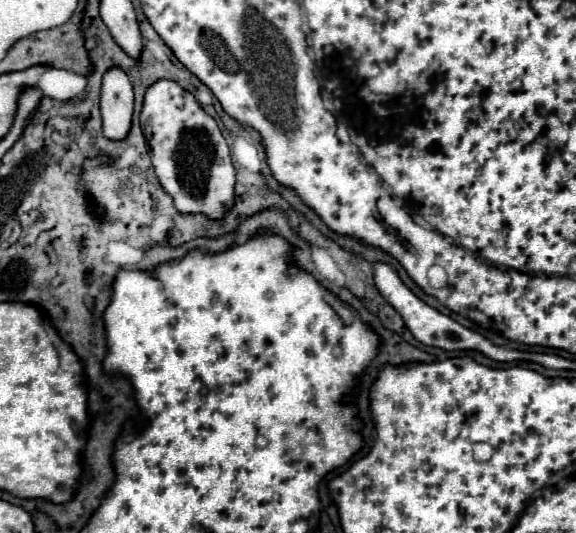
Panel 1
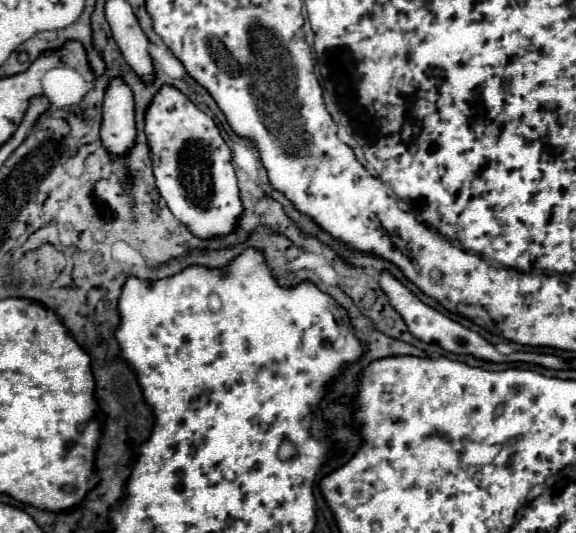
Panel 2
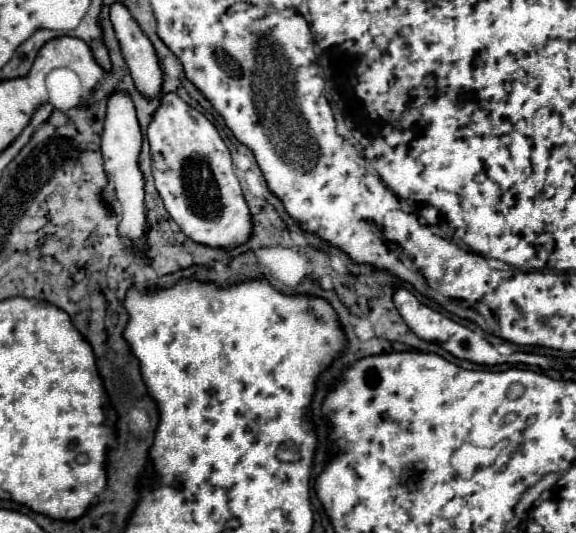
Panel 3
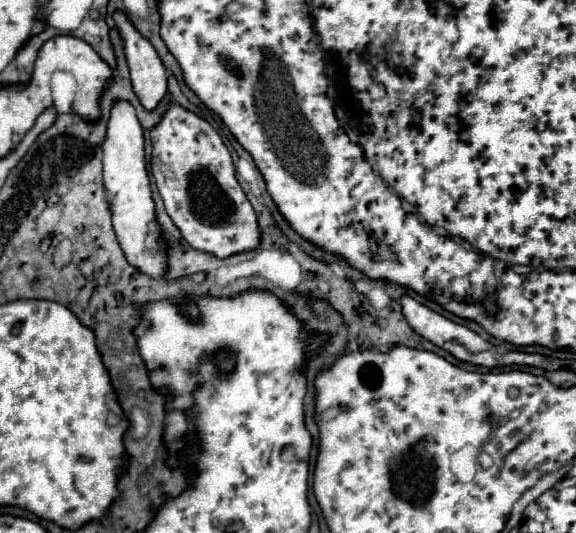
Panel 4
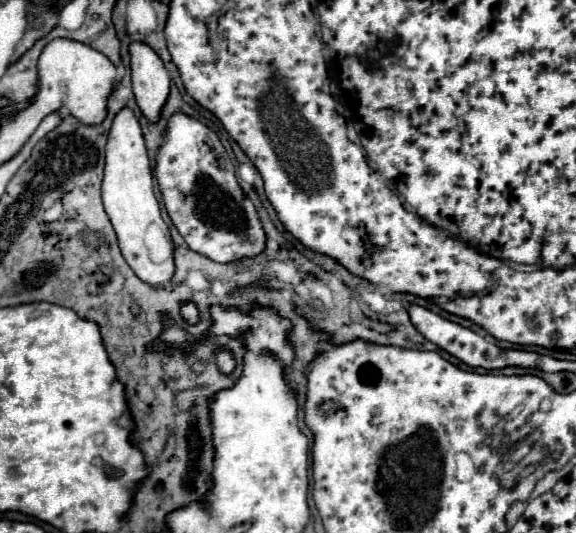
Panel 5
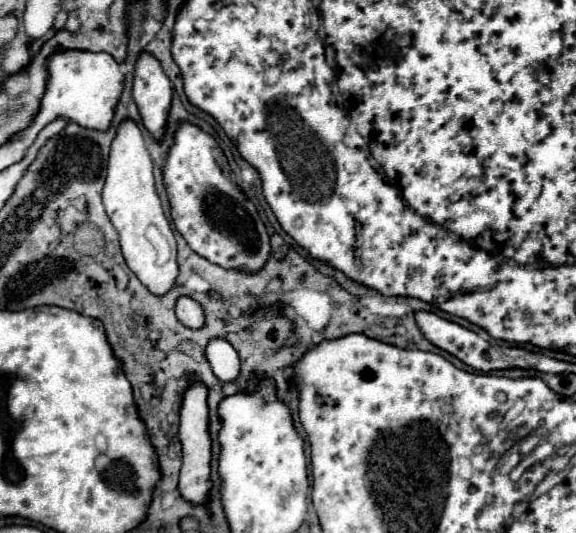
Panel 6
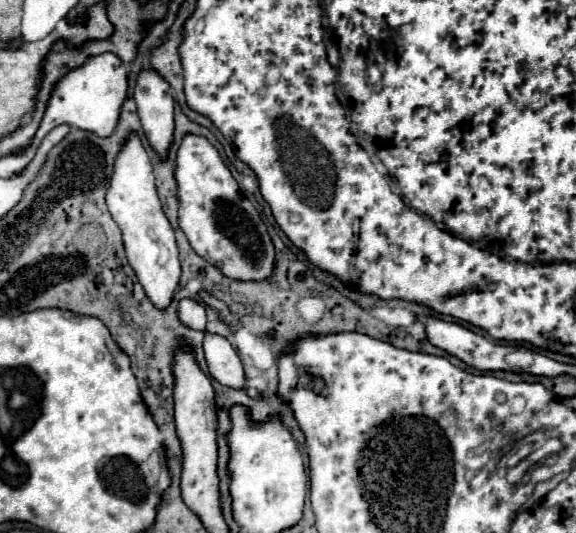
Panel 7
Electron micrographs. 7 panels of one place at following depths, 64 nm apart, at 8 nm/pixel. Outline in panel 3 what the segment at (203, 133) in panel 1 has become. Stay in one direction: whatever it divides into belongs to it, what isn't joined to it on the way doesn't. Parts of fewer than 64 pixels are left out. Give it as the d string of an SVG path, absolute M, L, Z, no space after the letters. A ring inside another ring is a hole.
M168 92L162 94L146 136L152 152L156 190L182 232L206 246L232 248L246 242L252 230L250 210L234 174L230 150L214 124L202 112L186 104L178 94Z

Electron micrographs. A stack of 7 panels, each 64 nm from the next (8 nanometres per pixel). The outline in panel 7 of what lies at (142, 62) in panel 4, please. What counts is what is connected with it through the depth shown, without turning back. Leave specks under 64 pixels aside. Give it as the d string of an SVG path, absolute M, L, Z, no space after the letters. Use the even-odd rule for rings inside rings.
M142 70L134 88L138 116L152 148L166 156L174 134L174 96L170 84L156 70Z

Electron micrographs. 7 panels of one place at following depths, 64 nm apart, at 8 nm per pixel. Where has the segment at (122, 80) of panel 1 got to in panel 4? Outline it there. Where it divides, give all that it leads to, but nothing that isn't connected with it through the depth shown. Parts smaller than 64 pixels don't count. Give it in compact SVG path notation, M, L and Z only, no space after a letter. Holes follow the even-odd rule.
M126 100L114 102L102 144L104 152L104 186L110 194L110 212L116 238L124 250L126 260L140 272L162 278L164 252L160 252L160 226L156 224L154 200L150 194L150 180L144 160L144 134L136 118L134 106Z

